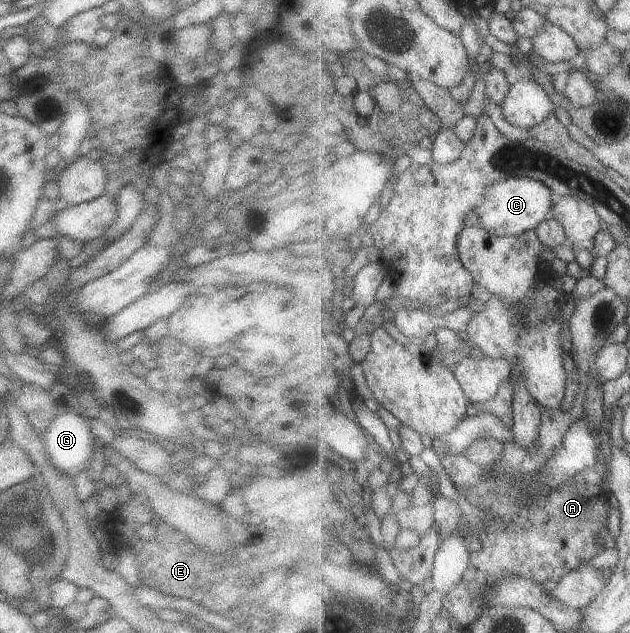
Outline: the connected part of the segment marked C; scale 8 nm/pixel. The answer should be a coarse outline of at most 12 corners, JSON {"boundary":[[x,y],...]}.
{"boundary":[[531,177],[485,189],[475,212],[497,236],[536,230],[553,191]]}

